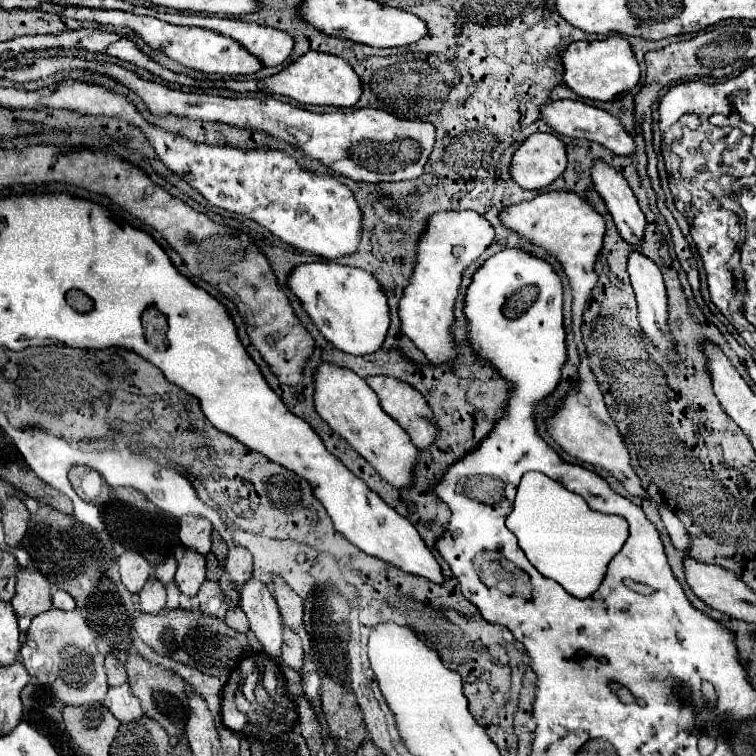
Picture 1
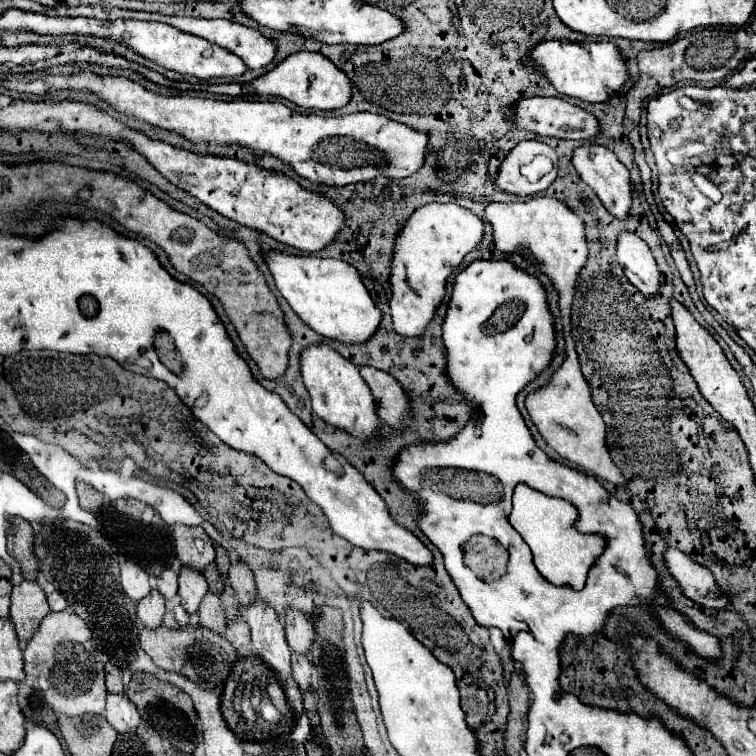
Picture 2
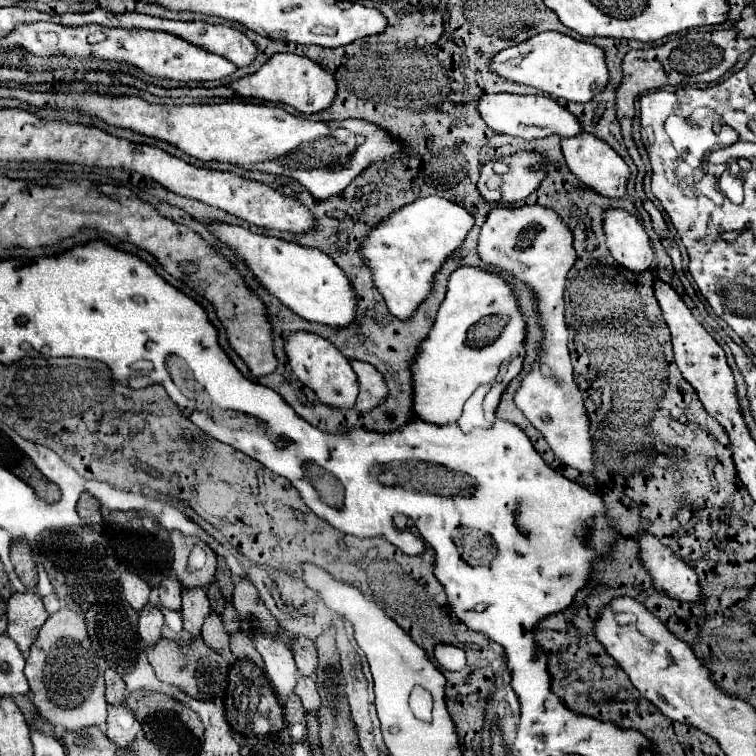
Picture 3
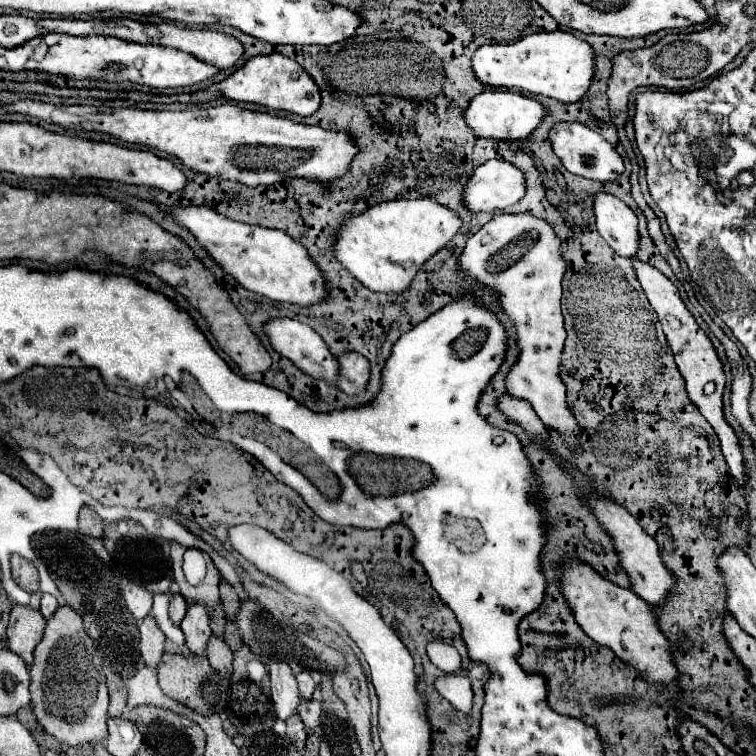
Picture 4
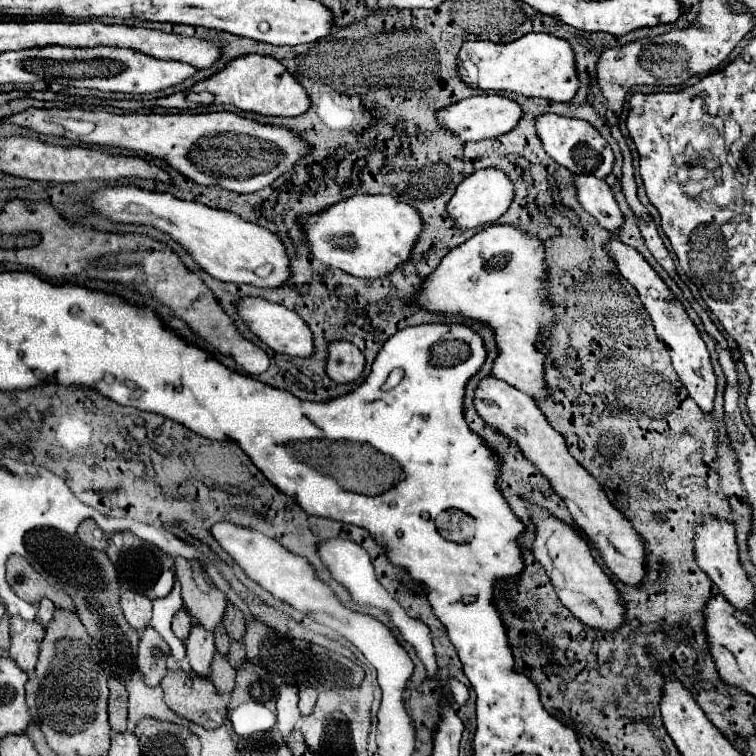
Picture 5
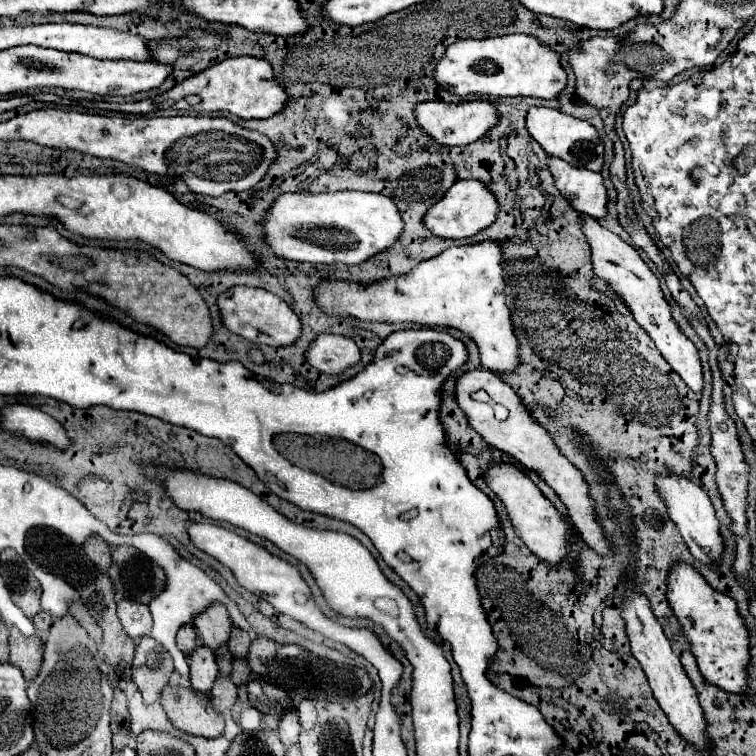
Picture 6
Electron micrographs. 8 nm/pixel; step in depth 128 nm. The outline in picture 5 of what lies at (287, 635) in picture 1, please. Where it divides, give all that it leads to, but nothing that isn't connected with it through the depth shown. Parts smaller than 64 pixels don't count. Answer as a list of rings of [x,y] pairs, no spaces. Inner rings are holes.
[[[310,714],[310,716],[302,716],[300,730],[302,730],[302,734],[304,734],[304,740],[306,740],[308,748],[310,748],[310,750],[318,750],[318,746],[320,746],[320,736],[322,736],[322,722],[316,720],[312,714]]]

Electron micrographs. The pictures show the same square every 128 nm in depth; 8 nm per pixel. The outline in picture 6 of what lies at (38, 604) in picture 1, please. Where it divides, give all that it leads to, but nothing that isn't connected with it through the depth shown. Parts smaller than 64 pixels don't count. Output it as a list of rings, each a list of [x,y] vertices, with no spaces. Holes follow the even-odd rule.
[[[16,628],[10,630],[10,664],[18,666],[30,682],[36,678],[42,664],[42,640],[38,636],[22,636]]]

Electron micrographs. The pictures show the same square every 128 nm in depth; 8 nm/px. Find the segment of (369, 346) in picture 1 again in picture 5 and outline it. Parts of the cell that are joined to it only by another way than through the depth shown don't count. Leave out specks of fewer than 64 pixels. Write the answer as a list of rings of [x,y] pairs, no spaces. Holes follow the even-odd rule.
[[[136,186],[98,190],[90,196],[90,202],[98,212],[114,222],[146,224],[170,234],[190,252],[194,262],[222,282],[278,288],[290,280],[290,258],[280,236],[258,224],[242,220],[234,212],[214,210],[202,202],[184,202],[168,192],[148,192]]]

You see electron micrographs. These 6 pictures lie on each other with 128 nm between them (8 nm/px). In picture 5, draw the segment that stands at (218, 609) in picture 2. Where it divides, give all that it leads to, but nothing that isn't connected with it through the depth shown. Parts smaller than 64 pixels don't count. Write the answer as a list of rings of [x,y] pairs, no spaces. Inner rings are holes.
[[[216,654],[210,668],[212,668],[210,678],[212,678],[212,682],[216,684],[216,690],[218,690],[220,694],[230,694],[232,688],[234,688],[236,670],[230,666],[228,658],[222,656],[222,654]]]

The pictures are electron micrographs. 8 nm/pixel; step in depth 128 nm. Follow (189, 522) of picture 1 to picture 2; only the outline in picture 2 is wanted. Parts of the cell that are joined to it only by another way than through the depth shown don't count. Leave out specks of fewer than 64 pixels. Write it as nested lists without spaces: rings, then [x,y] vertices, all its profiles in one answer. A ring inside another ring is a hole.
[[[174,526],[174,544],[176,554],[182,564],[188,564],[196,570],[204,570],[210,562],[214,562],[214,546],[208,534],[200,526]],[[202,544],[202,550],[198,548]]]

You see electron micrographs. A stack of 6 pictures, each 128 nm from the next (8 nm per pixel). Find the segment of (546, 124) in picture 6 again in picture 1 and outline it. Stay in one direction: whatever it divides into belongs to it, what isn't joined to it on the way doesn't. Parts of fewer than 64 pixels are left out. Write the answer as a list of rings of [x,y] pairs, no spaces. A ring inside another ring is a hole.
[[[600,162],[592,168],[592,180],[596,192],[600,192],[600,196],[604,198],[606,208],[612,214],[620,236],[632,248],[638,248],[644,238],[646,216],[640,210],[638,200],[630,190],[626,178],[612,166]]]

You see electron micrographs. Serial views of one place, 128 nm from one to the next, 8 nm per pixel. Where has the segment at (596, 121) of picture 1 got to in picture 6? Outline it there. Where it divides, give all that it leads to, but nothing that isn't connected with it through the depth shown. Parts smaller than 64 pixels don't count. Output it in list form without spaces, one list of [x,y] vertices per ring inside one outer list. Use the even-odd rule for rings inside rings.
[[[472,100],[460,104],[446,104],[446,102],[424,102],[416,106],[416,120],[424,132],[428,132],[436,142],[444,146],[462,146],[476,142],[488,130],[492,130],[500,122],[498,108],[488,100]]]

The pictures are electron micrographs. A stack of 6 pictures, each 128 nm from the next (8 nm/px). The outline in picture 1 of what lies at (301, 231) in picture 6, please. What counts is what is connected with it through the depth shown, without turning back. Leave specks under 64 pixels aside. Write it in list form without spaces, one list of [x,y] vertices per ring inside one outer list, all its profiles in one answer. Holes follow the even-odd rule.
[[[438,212],[436,216],[430,216],[428,228],[424,232],[424,236],[420,236],[420,244],[418,244],[418,262],[412,274],[412,280],[408,284],[408,288],[404,290],[404,296],[400,300],[400,322],[402,322],[402,332],[410,336],[410,340],[426,354],[426,358],[432,364],[452,364],[460,352],[458,342],[454,338],[454,302],[458,298],[460,292],[460,284],[462,284],[462,274],[464,270],[476,262],[486,248],[494,242],[494,226],[480,216],[478,212]]]

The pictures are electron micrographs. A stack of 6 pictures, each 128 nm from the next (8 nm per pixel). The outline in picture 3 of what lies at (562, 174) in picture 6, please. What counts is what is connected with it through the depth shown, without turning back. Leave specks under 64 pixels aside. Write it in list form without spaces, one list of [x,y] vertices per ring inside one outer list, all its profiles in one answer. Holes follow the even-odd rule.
[[[610,208],[604,216],[604,232],[608,240],[606,244],[616,264],[634,274],[644,274],[646,270],[650,270],[654,250],[638,218],[634,218],[626,210]]]

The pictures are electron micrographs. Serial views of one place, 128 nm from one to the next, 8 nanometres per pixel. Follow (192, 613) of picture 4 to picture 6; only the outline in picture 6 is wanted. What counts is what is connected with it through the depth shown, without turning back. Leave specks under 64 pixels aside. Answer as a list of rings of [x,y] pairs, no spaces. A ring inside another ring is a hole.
[[[198,646],[190,656],[188,656],[188,666],[190,666],[190,682],[192,688],[200,692],[210,692],[212,684],[218,676],[218,666],[212,648],[208,646]]]

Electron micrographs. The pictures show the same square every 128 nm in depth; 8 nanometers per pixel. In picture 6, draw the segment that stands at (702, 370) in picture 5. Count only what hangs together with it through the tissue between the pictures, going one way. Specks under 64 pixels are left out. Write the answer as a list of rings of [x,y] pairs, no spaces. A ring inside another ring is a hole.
[[[584,216],[584,234],[588,236],[588,244],[592,248],[594,272],[600,278],[610,282],[610,286],[616,290],[616,294],[624,300],[624,304],[628,304],[628,308],[636,316],[636,322],[640,322],[640,326],[650,334],[656,348],[664,354],[664,358],[672,366],[672,370],[688,384],[688,388],[692,392],[696,392],[700,396],[702,388],[704,388],[704,380],[702,380],[702,360],[700,360],[698,348],[682,334],[682,330],[674,322],[670,304],[664,298],[664,292],[660,290],[660,280],[656,278],[656,274],[640,258],[640,254],[634,246],[626,244],[620,236],[602,228],[596,220],[592,220],[588,216]]]

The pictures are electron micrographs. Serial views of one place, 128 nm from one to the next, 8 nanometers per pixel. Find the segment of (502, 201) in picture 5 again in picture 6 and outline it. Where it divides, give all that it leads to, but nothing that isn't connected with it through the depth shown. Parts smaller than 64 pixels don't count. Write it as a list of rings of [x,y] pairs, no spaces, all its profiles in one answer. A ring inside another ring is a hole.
[[[458,180],[444,194],[444,198],[436,202],[436,208],[428,212],[428,216],[424,218],[424,224],[428,224],[428,228],[432,228],[432,232],[436,232],[436,236],[442,236],[442,238],[468,238],[488,228],[488,224],[496,220],[496,214],[498,214],[498,200],[484,182]]]

